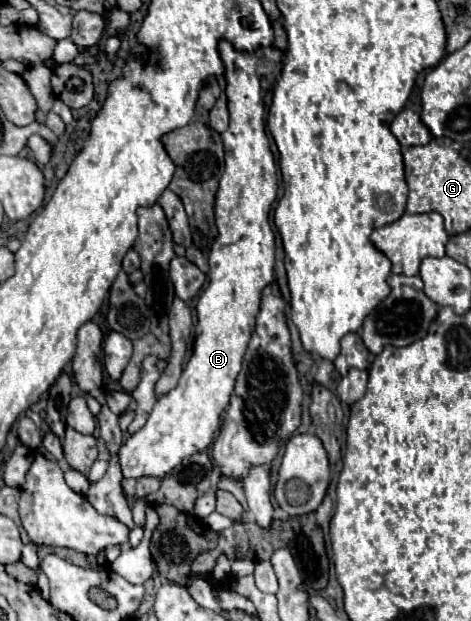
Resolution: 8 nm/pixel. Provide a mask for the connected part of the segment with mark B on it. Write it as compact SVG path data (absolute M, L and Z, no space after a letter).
M220 41L218 45L220 57L226 67L226 97L228 97L228 109L230 109L230 127L222 133L224 149L226 149L226 167L220 179L220 187L216 193L216 227L218 237L210 249L208 263L208 287L202 291L198 305L196 305L196 341L194 351L190 355L188 365L182 371L182 377L178 385L160 395L146 425L138 429L122 447L120 447L120 467L124 477L158 477L162 479L166 473L170 473L180 461L192 453L204 451L212 445L218 429L220 429L220 415L228 407L230 395L234 391L236 377L242 369L242 357L246 353L250 335L254 331L254 323L260 311L260 295L264 285L274 281L274 233L270 229L268 213L272 207L272 201L276 199L276 163L274 155L270 151L270 143L266 137L264 127L264 95L270 89L272 81L280 75L282 69L282 53L276 47L262 47L258 51L246 53L236 51L228 41Z

